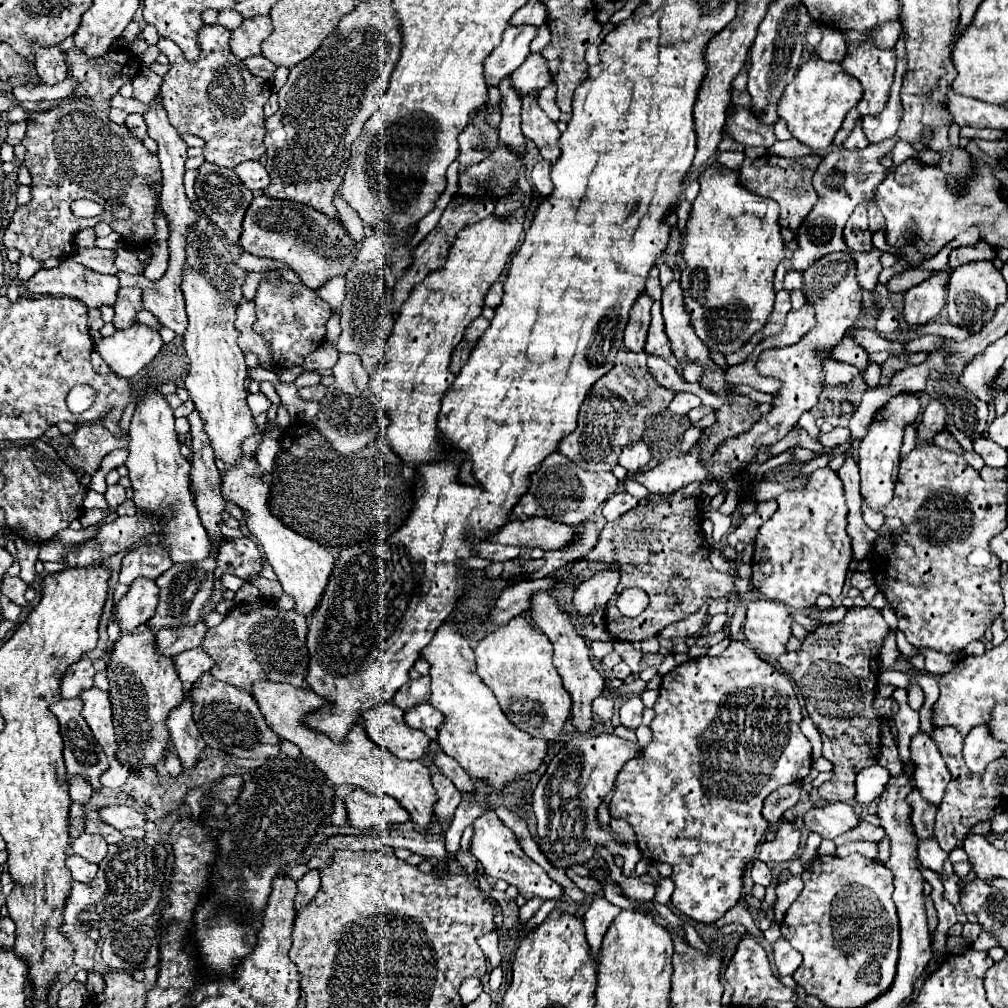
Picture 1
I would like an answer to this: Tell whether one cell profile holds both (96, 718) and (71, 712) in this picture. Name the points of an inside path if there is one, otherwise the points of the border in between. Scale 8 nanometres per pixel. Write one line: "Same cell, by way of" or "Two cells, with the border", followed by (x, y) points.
Two cells, with the border (79, 697), (83, 703), (81, 714), (87, 721), (94, 739), (98, 743), (98, 747), (102, 748), (102, 751), (105, 752), (110, 761)

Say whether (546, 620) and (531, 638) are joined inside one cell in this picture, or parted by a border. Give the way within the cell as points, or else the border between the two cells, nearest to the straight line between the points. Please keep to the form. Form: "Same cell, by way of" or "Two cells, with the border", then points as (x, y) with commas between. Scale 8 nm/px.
Two cells, with the border (535, 626), (547, 636), (553, 645), (553, 664), (561, 677), (565, 690), (571, 695), (572, 707)

